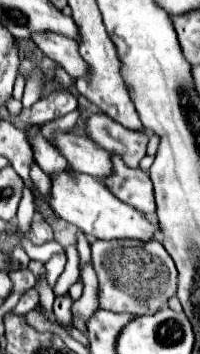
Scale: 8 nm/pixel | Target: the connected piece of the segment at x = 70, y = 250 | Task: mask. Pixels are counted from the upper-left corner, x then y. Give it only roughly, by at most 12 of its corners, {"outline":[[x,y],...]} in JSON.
{"outline":[[75,245],[65,249],[67,265],[57,279],[55,297],[67,295],[79,279],[79,255]]}

